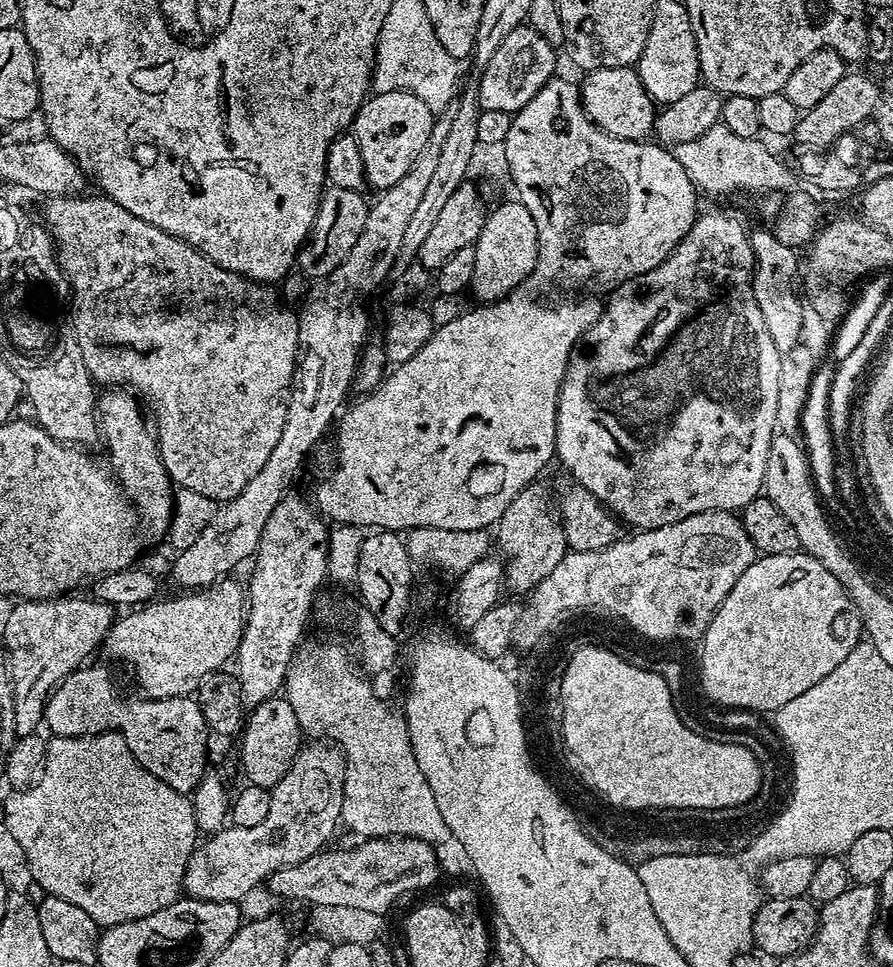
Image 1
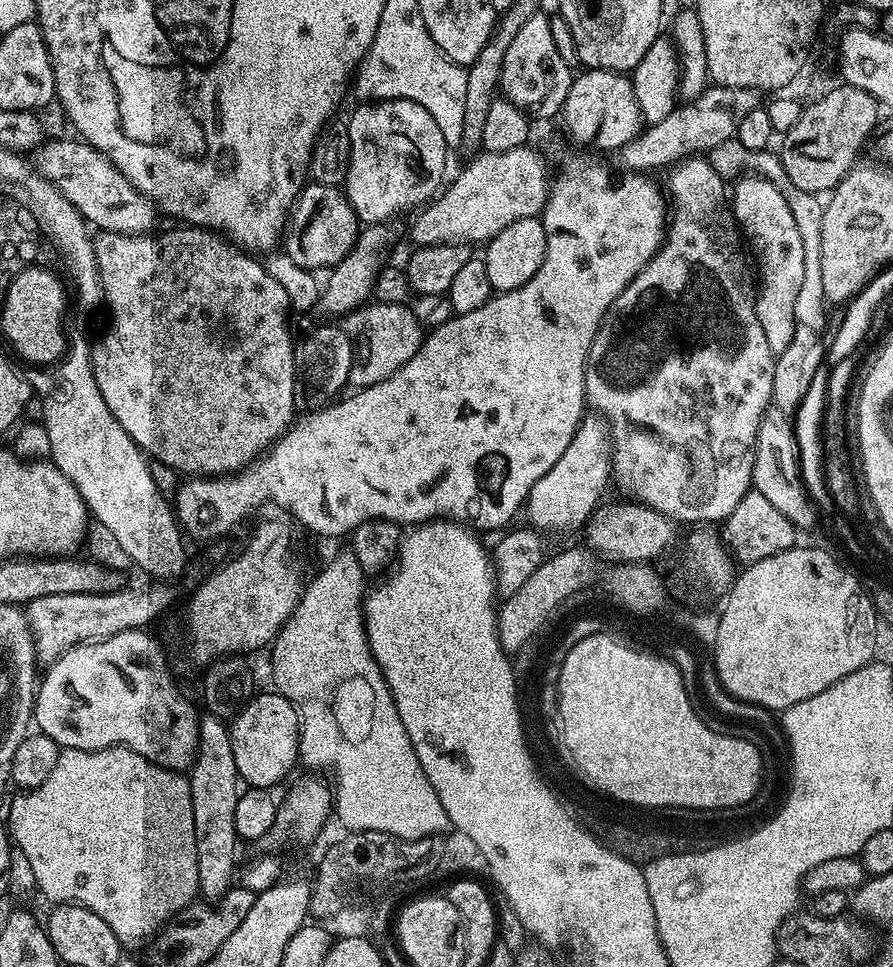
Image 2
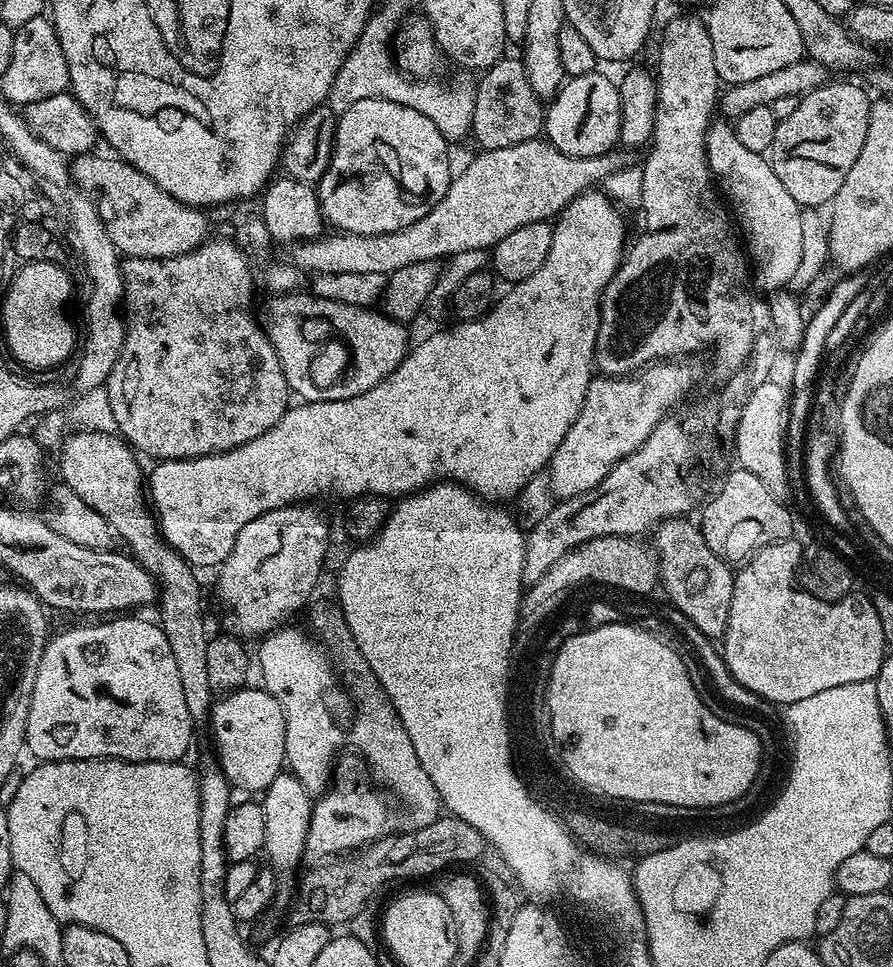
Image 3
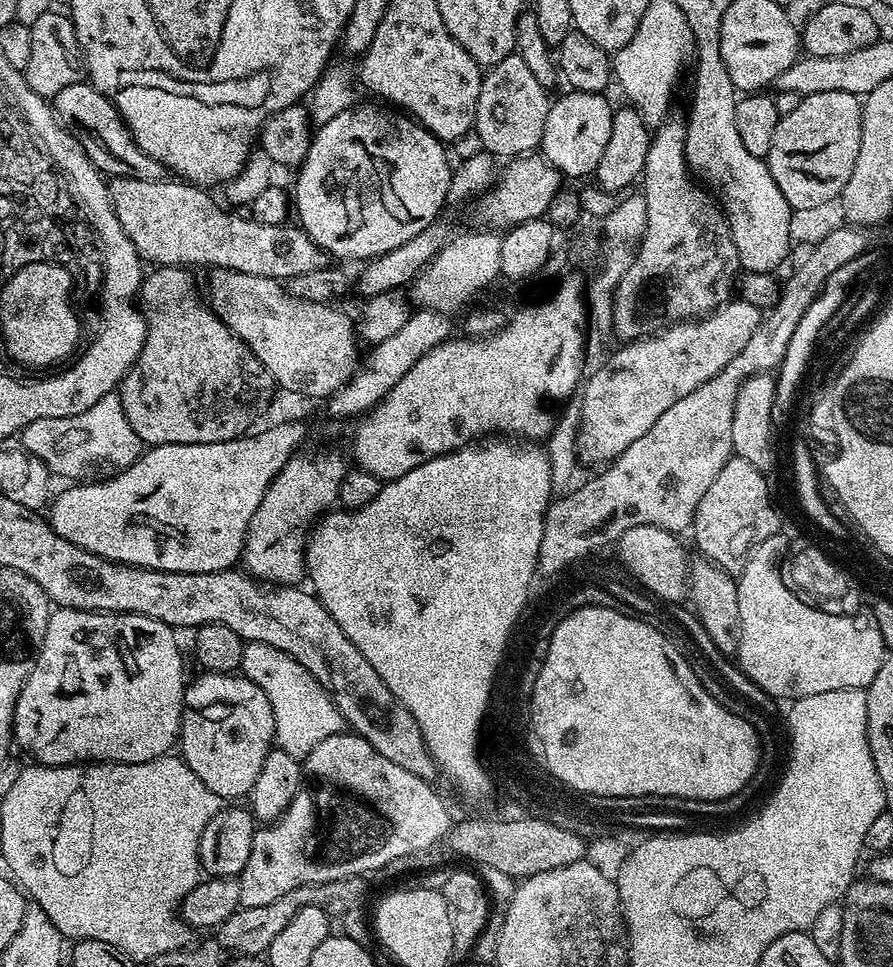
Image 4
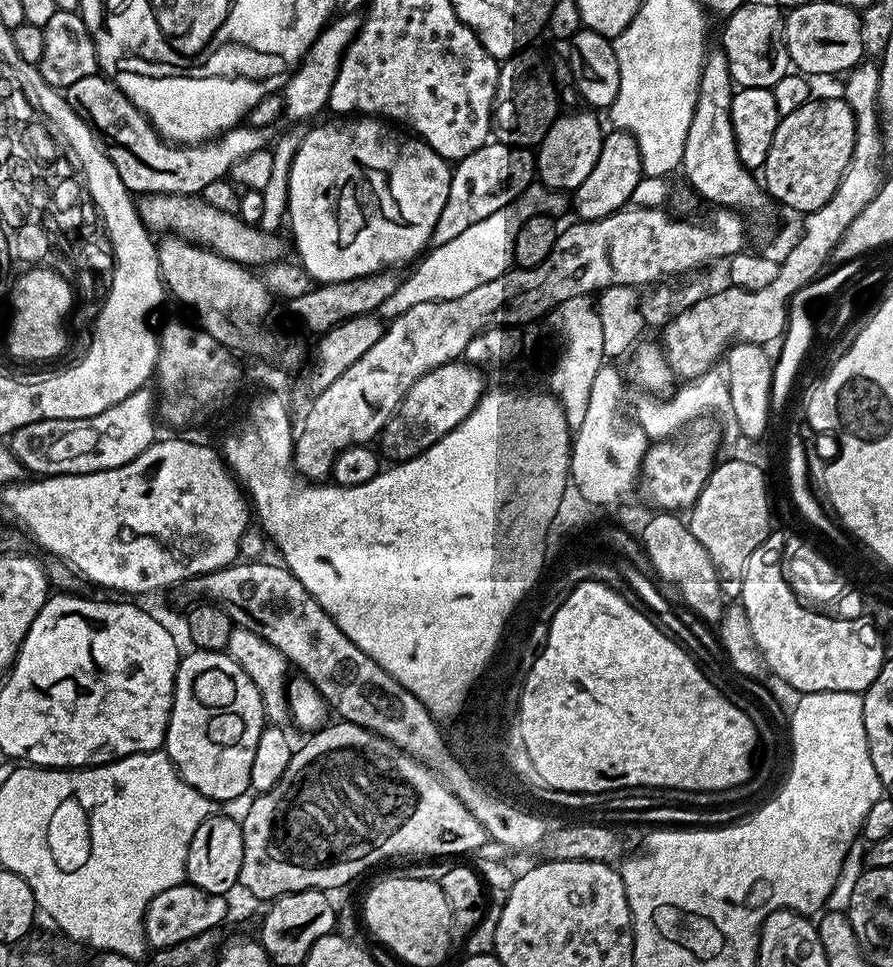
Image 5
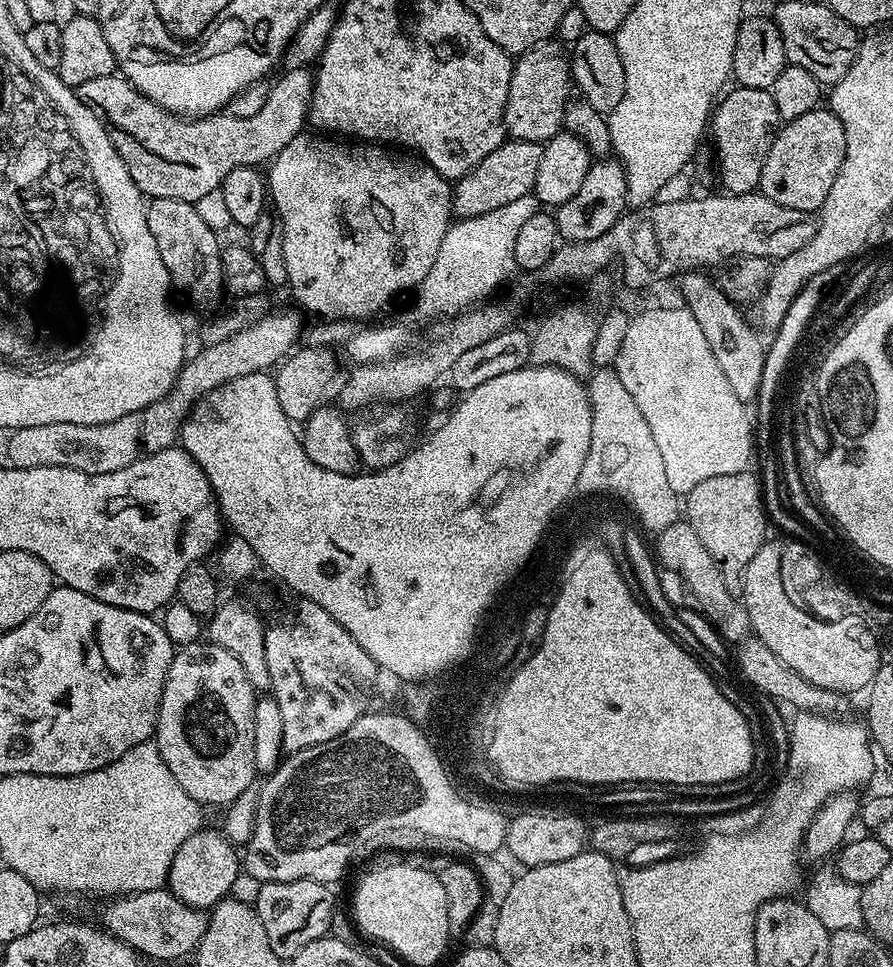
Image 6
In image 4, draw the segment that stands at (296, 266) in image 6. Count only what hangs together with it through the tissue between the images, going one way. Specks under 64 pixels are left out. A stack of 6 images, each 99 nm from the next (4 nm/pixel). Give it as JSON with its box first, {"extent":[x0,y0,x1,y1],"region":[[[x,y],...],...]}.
{"extent":[294,102,454,262],"region":[[[360,102],[319,125],[303,164],[295,173],[294,216],[300,219],[299,227],[323,252],[335,259],[337,256],[340,262],[367,262],[402,246],[402,242],[410,242],[438,219],[440,207],[445,207],[448,198],[454,168],[448,165],[445,145],[411,116],[388,106],[380,107],[384,108]]]}

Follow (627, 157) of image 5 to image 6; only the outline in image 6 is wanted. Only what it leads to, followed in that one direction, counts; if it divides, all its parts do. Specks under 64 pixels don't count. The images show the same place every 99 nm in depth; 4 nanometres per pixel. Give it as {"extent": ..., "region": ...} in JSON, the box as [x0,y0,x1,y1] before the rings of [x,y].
{"extent":[555,158,628,242],"region":[[[615,158],[597,159],[588,167],[588,173],[582,182],[582,190],[576,191],[574,198],[570,198],[555,209],[560,239],[564,242],[590,242],[606,234],[606,230],[610,230],[610,226],[618,222],[618,218],[624,215],[628,207],[624,167]]]}

